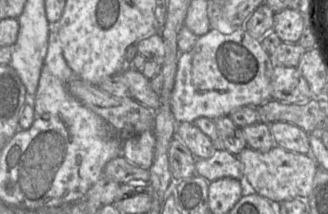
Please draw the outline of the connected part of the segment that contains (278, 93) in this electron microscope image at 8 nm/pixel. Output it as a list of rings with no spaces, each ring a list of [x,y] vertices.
[[[273,67],[270,83],[272,98],[282,103],[303,103],[312,98],[310,86],[297,67]]]

